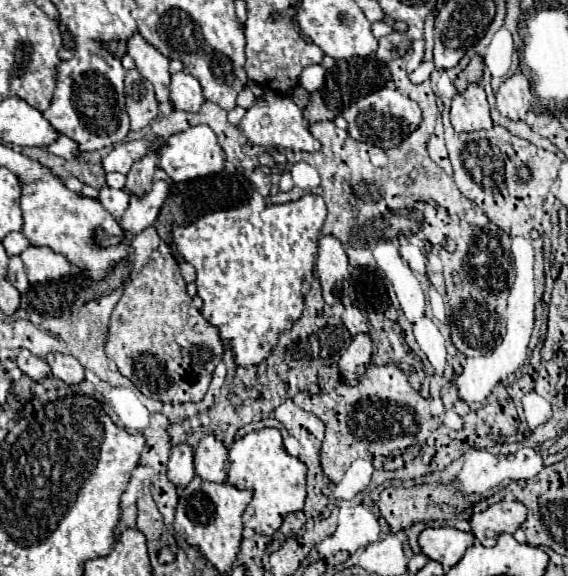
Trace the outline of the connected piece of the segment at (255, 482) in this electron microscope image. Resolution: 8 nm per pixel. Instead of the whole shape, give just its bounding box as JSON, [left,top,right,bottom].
[229,428,307,534]

